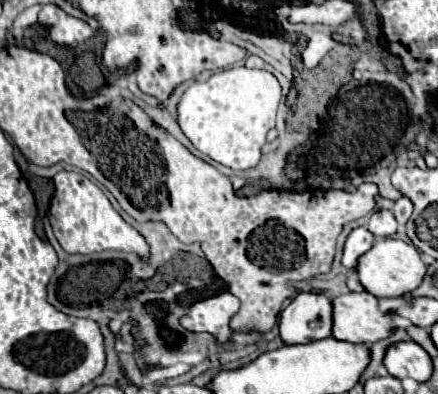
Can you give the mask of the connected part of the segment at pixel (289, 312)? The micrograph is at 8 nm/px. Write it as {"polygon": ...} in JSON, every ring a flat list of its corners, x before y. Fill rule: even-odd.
{"polygon":[[300,293,282,311,278,325,284,345,304,345,330,337,330,297,324,293]]}

